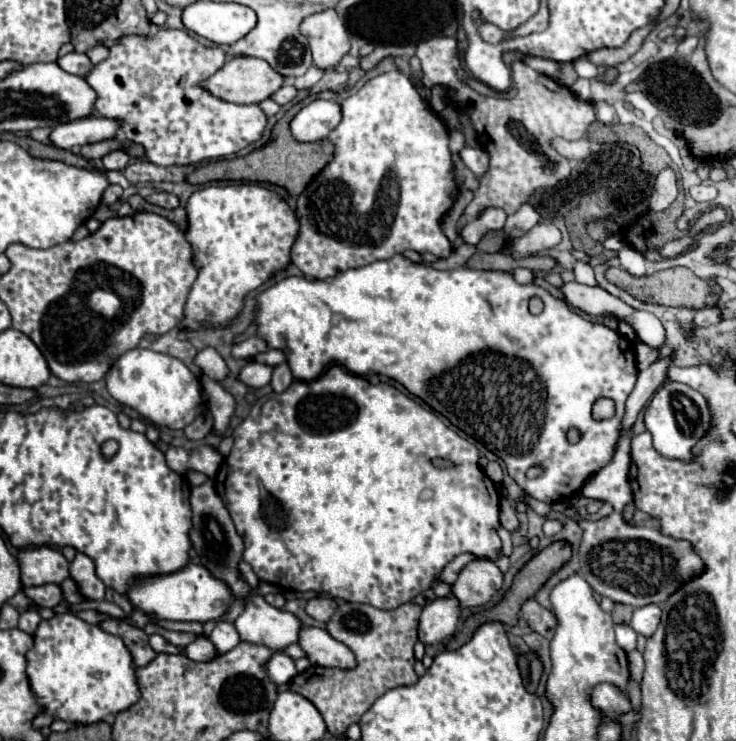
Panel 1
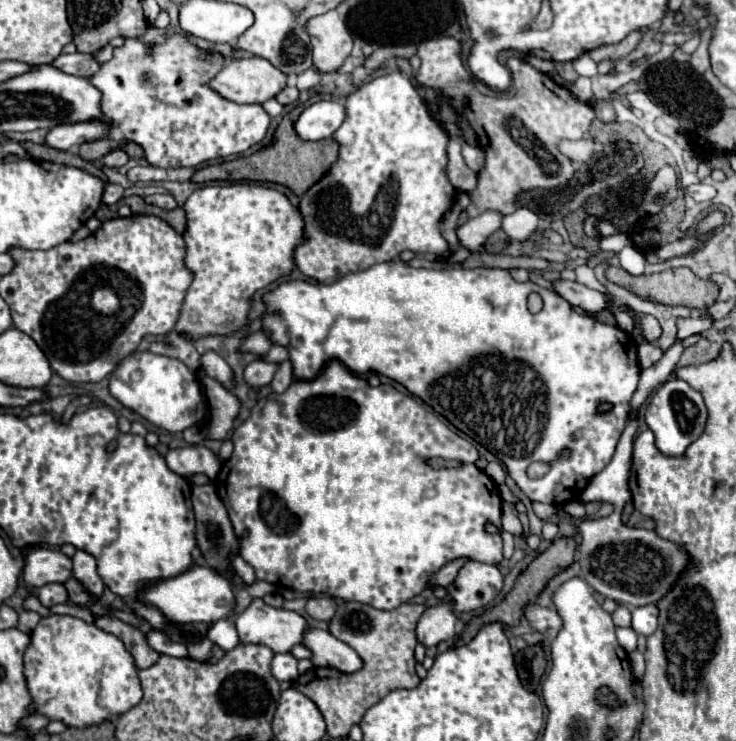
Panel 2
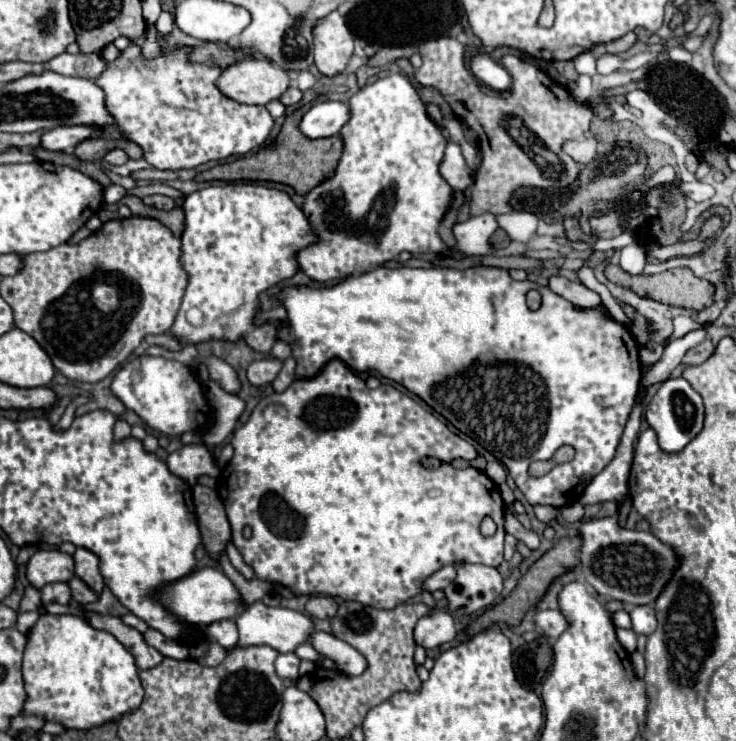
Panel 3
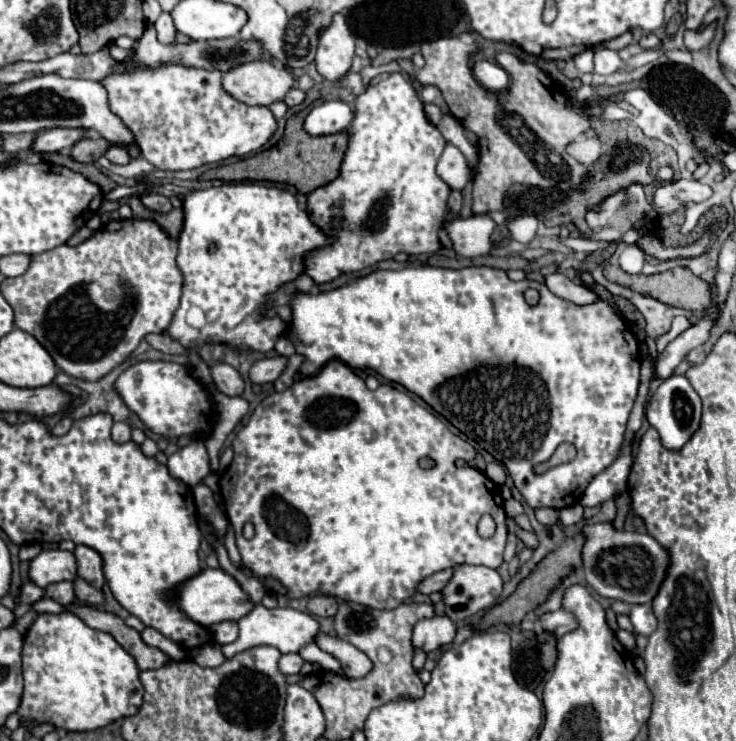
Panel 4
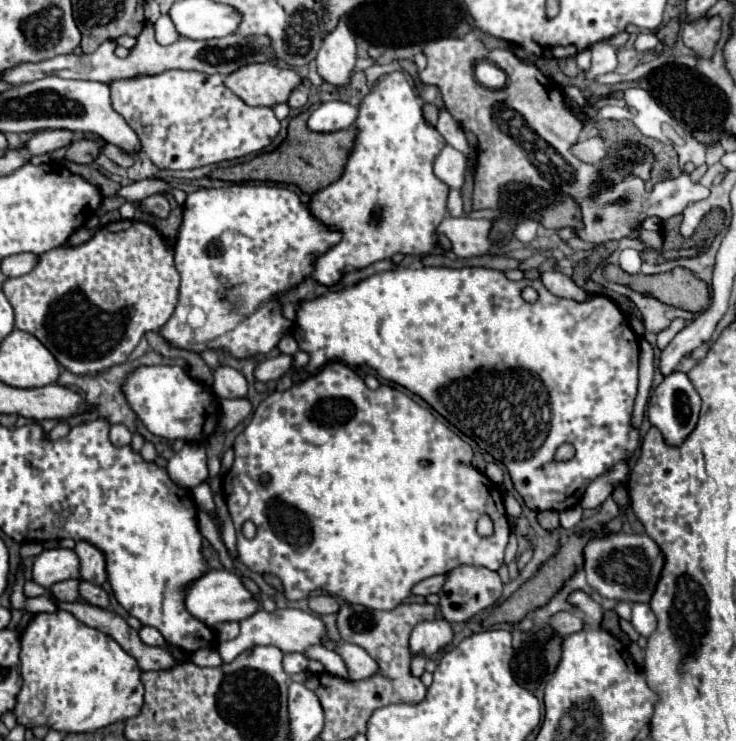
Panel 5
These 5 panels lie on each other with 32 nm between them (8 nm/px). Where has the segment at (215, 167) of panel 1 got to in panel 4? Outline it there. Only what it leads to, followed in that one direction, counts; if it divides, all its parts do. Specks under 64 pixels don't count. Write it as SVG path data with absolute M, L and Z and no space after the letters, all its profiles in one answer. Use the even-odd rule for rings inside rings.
M302 110L288 118L284 138L278 142L278 146L264 150L248 160L212 168L202 178L206 178L206 180L218 178L218 180L226 180L226 182L242 182L242 180L250 180L250 182L272 180L272 182L282 182L282 184L288 182L288 184L294 184L298 188L298 192L302 192L302 194L310 194L316 188L332 182L340 172L340 164L342 164L344 152L348 148L348 132L338 132L332 136L308 136L308 132L304 132L304 116L306 116L306 112Z

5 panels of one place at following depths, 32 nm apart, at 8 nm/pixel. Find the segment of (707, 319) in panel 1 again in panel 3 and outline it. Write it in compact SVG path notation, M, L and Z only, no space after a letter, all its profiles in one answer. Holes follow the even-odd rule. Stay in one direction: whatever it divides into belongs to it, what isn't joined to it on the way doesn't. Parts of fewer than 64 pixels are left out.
M678 316L678 318L674 320L674 332L672 332L670 340L672 340L672 338L680 338L680 336L684 336L686 332L696 330L696 328L700 328L700 324L698 324L696 320L692 320L690 316Z

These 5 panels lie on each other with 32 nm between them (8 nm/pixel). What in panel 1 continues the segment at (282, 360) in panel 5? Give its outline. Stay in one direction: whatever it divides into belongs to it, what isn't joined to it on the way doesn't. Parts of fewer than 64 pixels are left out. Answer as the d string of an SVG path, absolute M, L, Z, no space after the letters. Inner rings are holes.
M248 362L248 364L242 368L242 372L240 372L240 380L242 380L246 386L262 388L262 386L270 384L272 372L274 372L274 366L260 364L260 362Z

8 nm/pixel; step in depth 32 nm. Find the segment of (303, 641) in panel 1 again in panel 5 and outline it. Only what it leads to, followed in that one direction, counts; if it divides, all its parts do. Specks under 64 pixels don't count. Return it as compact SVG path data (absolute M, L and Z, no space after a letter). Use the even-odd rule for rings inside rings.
M324 640L322 646L332 648L334 652L338 652L344 658L352 680L366 680L380 672L376 660L372 660L372 656L368 656L368 652L364 652L364 648L360 648L360 646L354 646L354 644L336 646L332 640Z

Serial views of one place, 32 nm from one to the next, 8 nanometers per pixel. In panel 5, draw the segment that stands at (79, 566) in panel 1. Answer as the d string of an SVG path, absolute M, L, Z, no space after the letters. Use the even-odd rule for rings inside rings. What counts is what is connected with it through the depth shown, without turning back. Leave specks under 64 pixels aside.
M86 540L76 542L76 554L82 564L82 578L94 584L102 584L106 580L106 556L100 552L94 544L88 544Z

